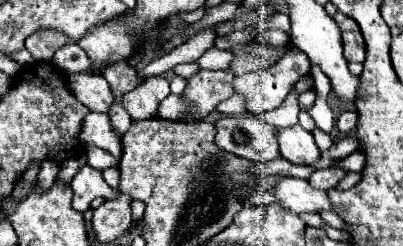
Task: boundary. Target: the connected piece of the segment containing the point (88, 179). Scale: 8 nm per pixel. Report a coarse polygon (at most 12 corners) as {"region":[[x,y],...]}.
{"region":[[96,168],[72,178],[74,210],[86,212],[98,196],[116,198]]}

